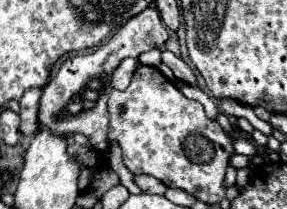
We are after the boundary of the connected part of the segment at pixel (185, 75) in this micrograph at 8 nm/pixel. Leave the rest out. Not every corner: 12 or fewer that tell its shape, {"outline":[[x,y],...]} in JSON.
{"outline":[[163,49],[163,63],[171,67],[177,79],[197,87],[195,73],[189,65]]}

